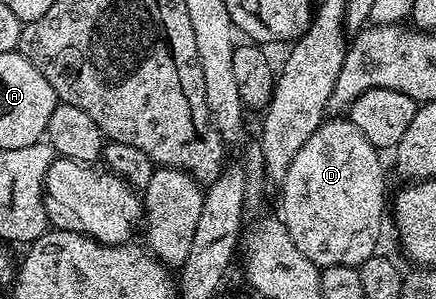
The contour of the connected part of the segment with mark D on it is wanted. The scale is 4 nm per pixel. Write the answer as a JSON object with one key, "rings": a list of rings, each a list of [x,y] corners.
{"rings":[[[336,115],[331,119],[325,119],[318,127],[318,131],[314,131],[314,135],[310,135],[310,139],[306,139],[306,143],[302,143],[302,151],[298,151],[298,155],[294,155],[294,163],[290,163],[283,181],[279,182],[281,213],[279,216],[283,220],[286,231],[290,235],[290,239],[294,239],[294,247],[298,247],[298,251],[302,251],[302,255],[306,255],[306,259],[310,259],[321,269],[326,267],[359,267],[362,263],[366,263],[366,259],[377,256],[376,240],[379,237],[381,225],[385,224],[386,221],[386,217],[384,217],[384,209],[386,213],[384,165],[380,162],[380,157],[381,154],[372,146],[370,139],[366,139],[366,135],[362,135],[362,131],[358,131],[358,127],[354,127],[351,119]]]}

